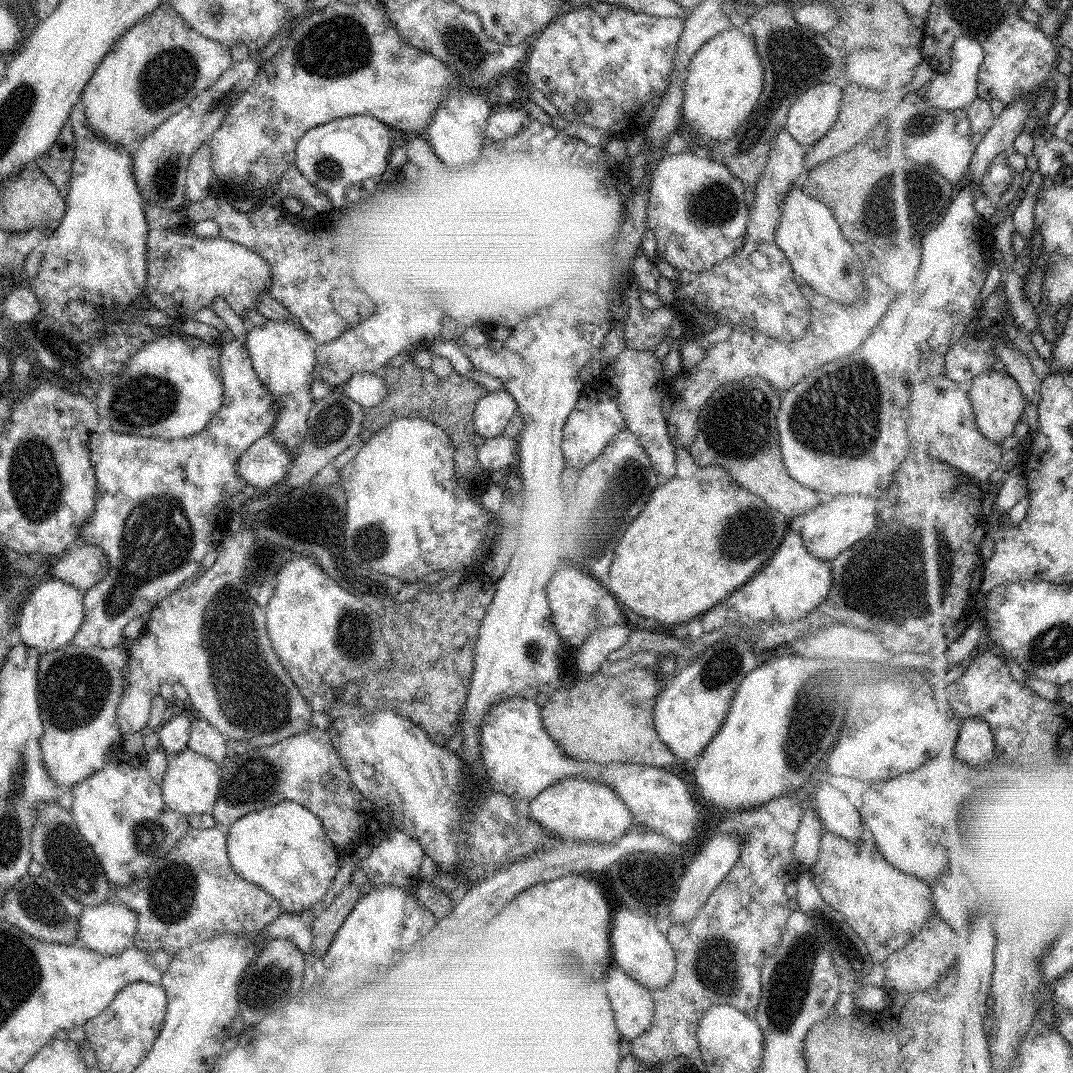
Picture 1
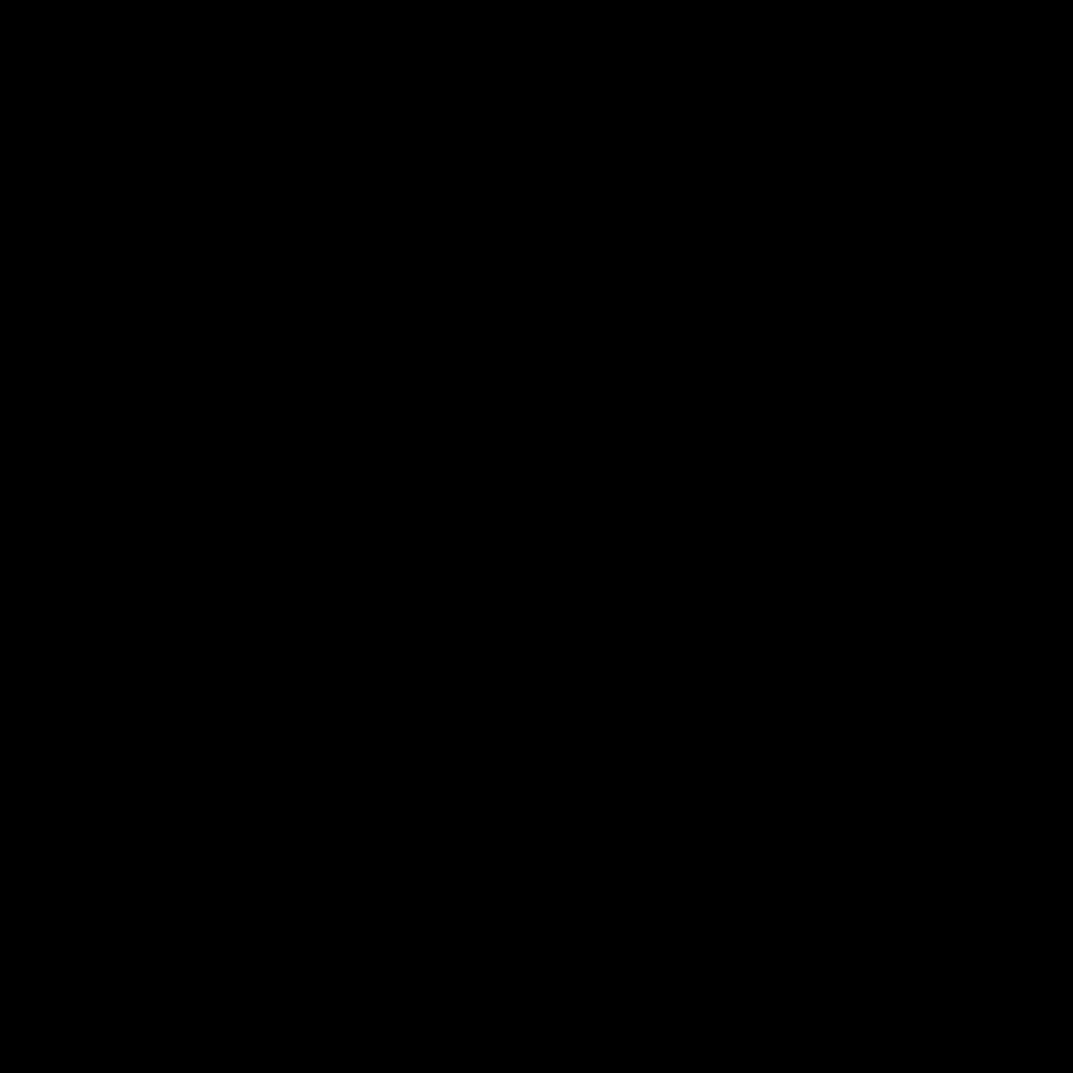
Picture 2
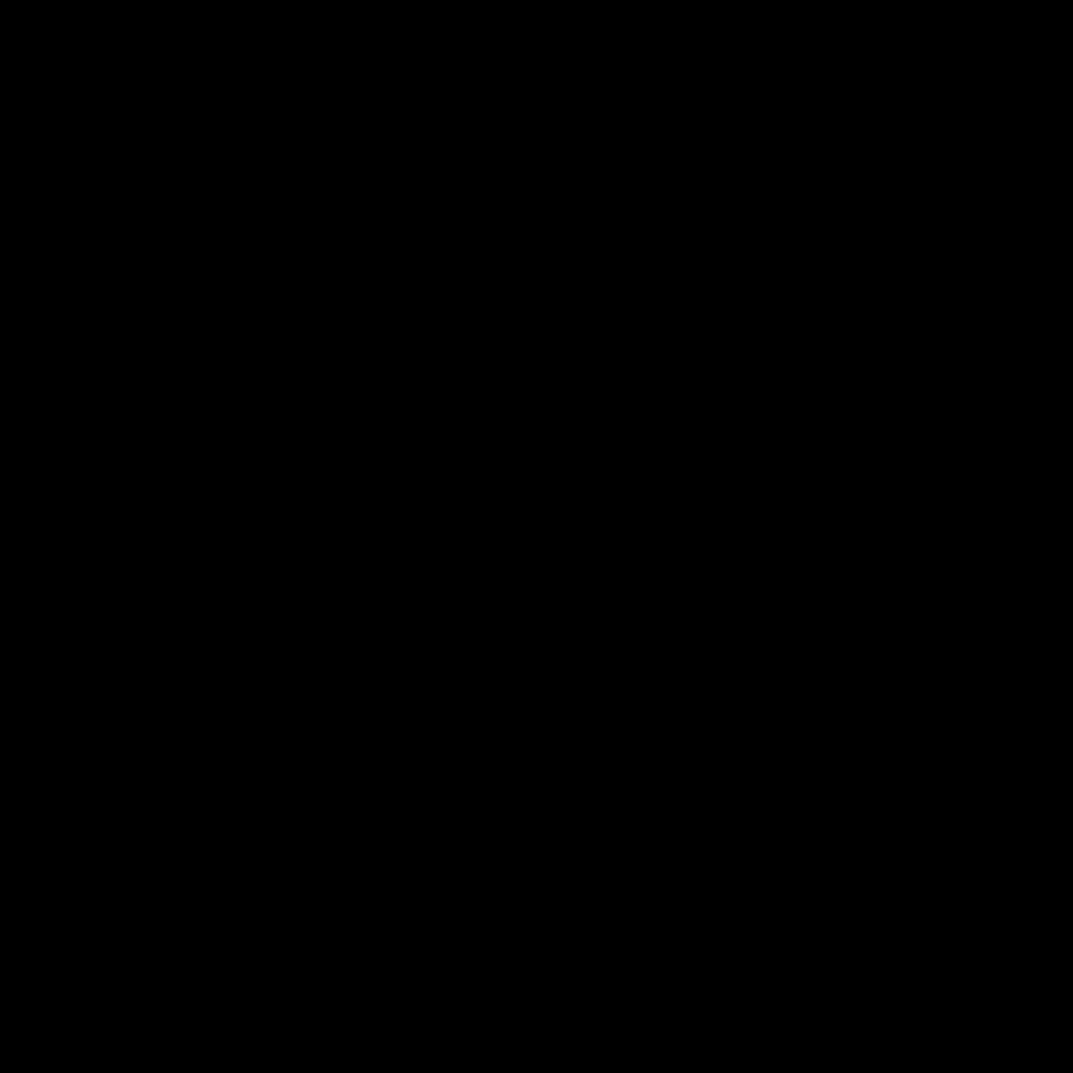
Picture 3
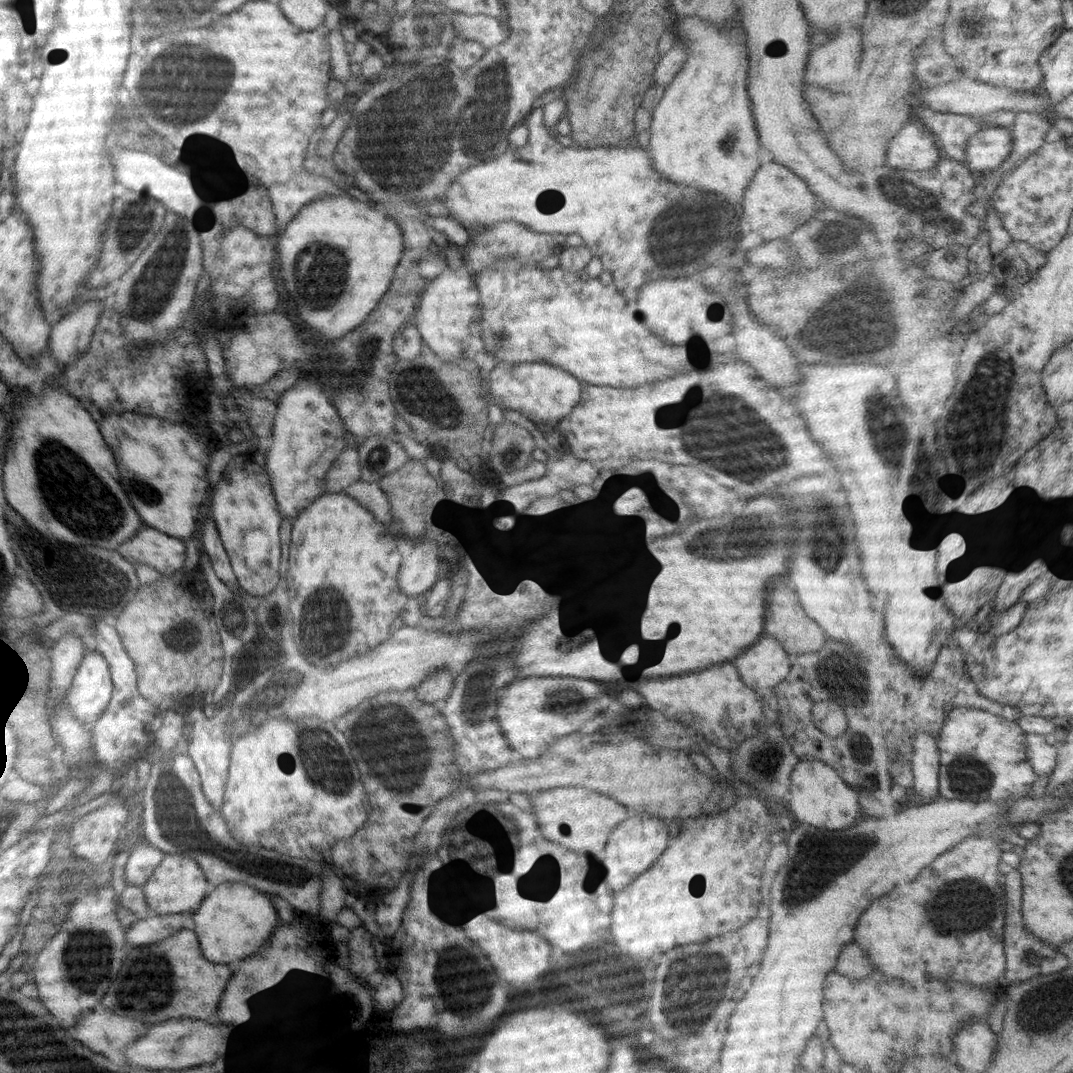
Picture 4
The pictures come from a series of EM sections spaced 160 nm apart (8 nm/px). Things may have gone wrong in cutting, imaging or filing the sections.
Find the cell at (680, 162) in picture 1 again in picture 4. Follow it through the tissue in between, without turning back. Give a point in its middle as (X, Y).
(675, 309)

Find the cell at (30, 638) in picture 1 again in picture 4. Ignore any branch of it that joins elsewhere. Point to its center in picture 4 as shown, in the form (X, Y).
(88, 697)

